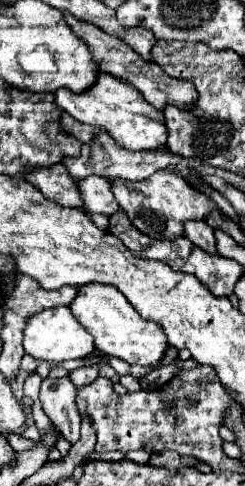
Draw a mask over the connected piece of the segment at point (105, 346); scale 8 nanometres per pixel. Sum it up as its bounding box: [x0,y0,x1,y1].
[69,284,167,366]

